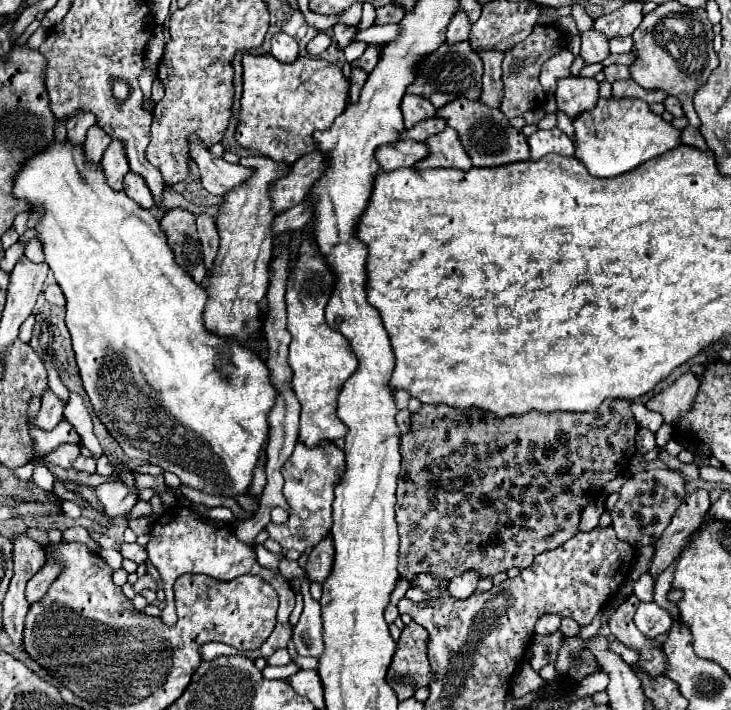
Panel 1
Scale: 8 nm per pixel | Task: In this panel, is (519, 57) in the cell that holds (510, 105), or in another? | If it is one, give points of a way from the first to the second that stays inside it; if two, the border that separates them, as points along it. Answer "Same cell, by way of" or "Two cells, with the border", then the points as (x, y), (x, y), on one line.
Same cell, by way of (513, 82)

